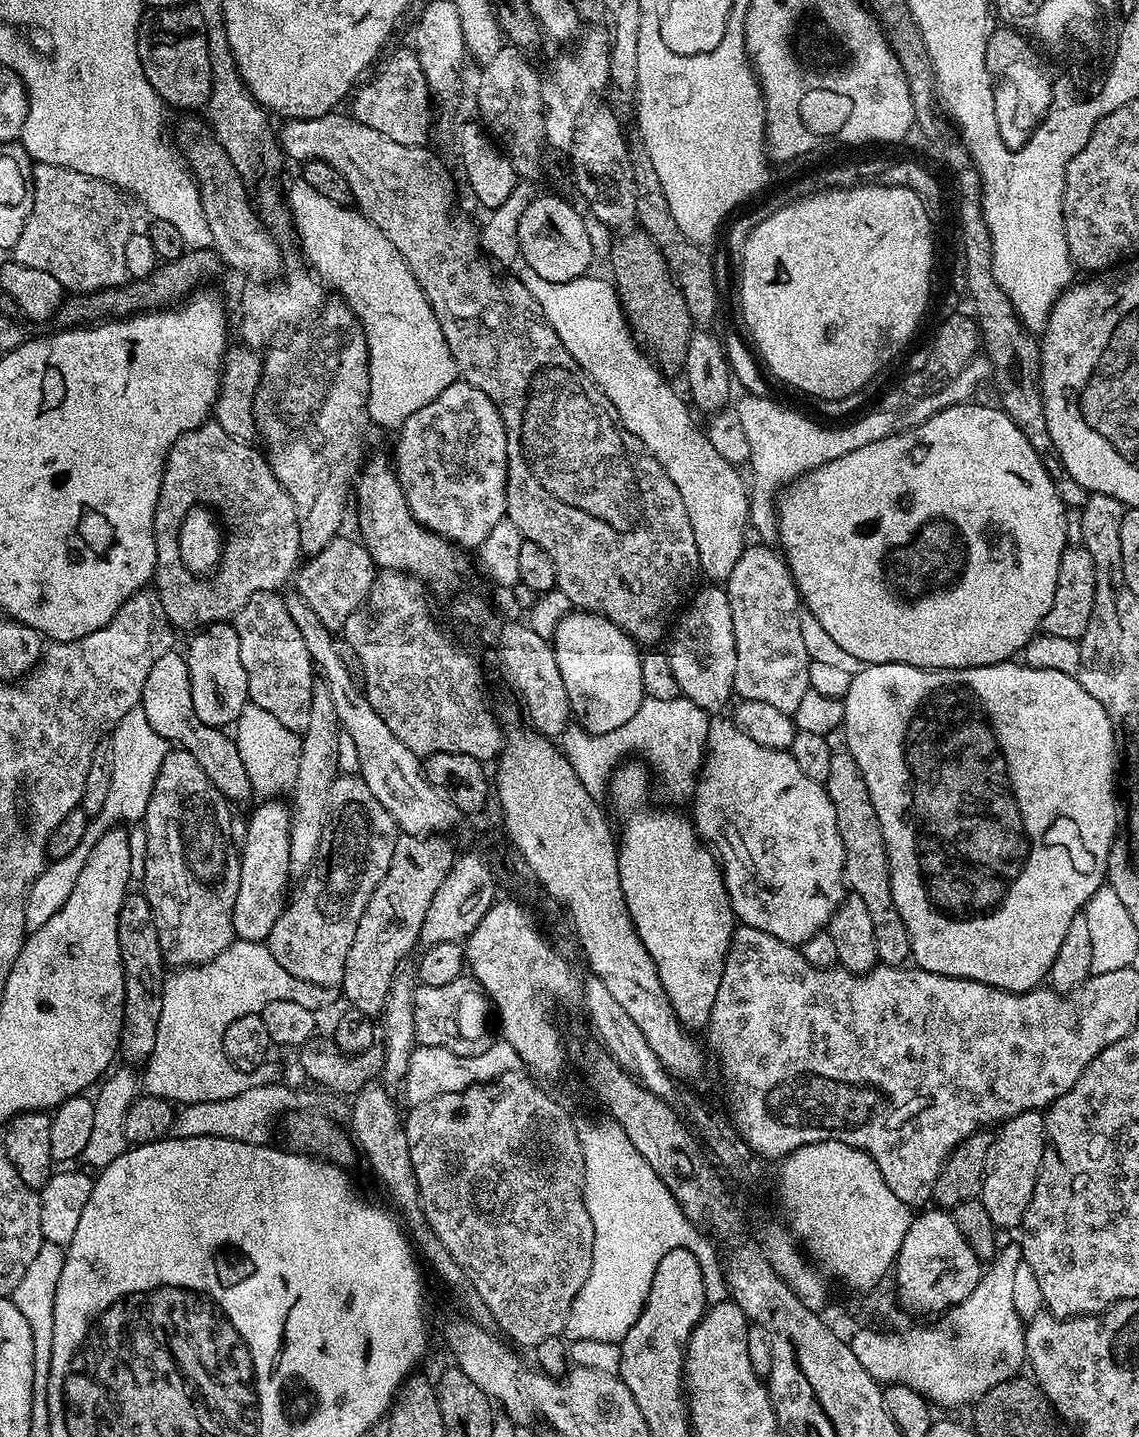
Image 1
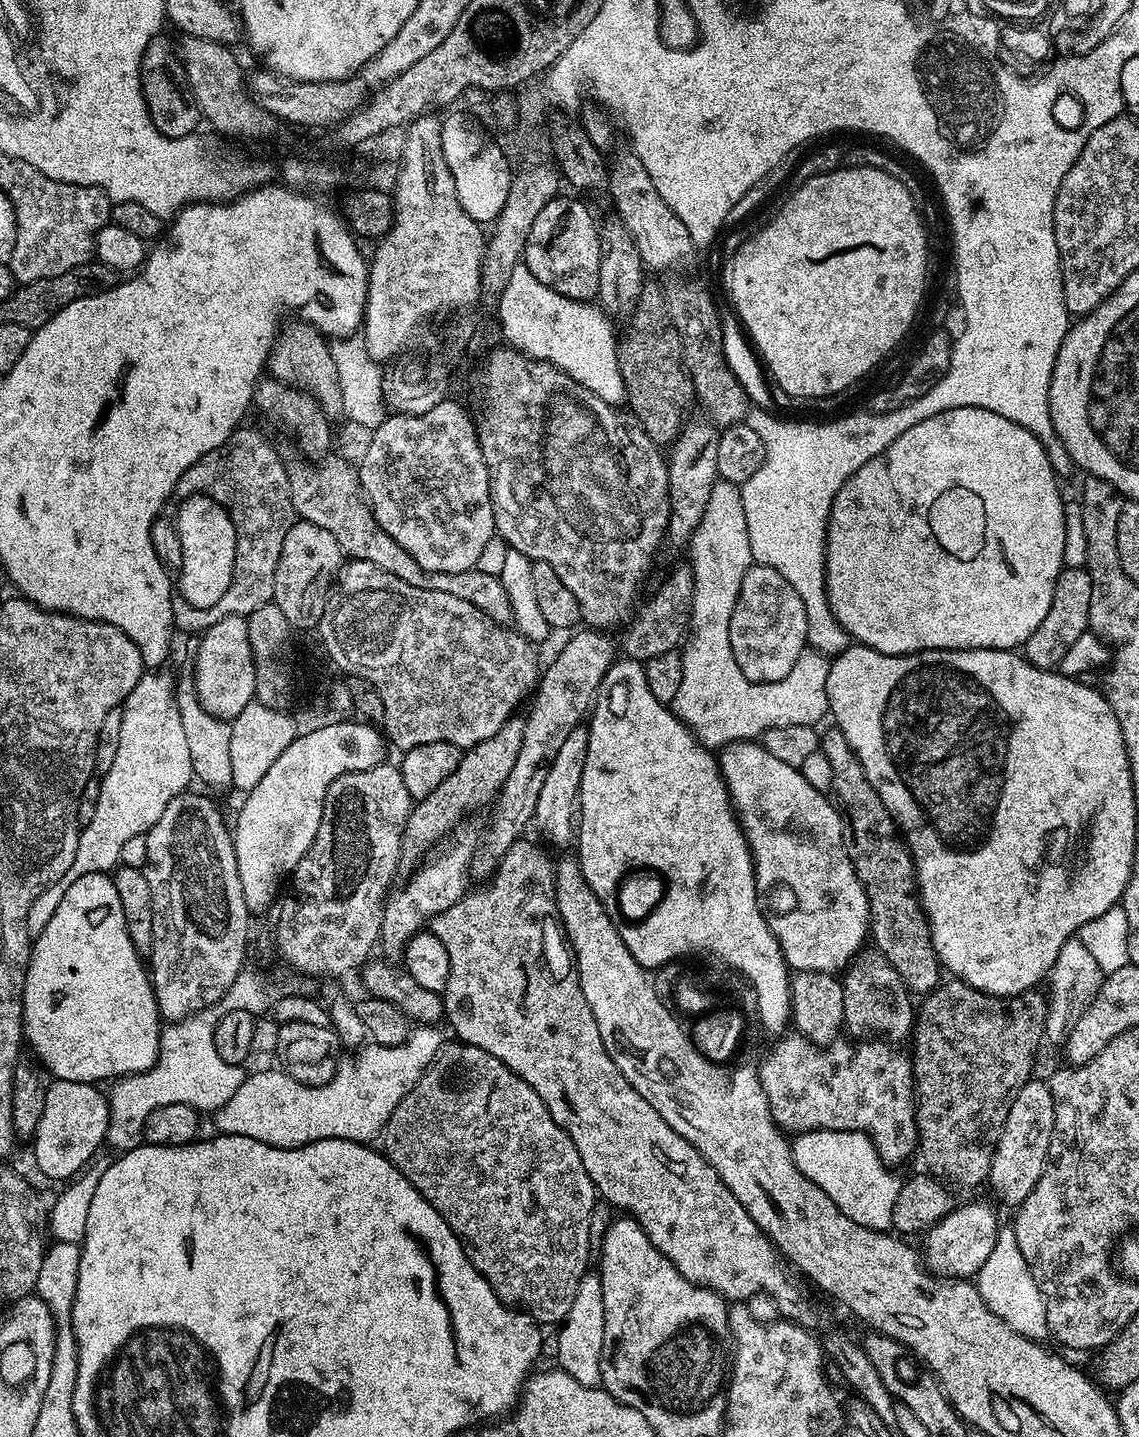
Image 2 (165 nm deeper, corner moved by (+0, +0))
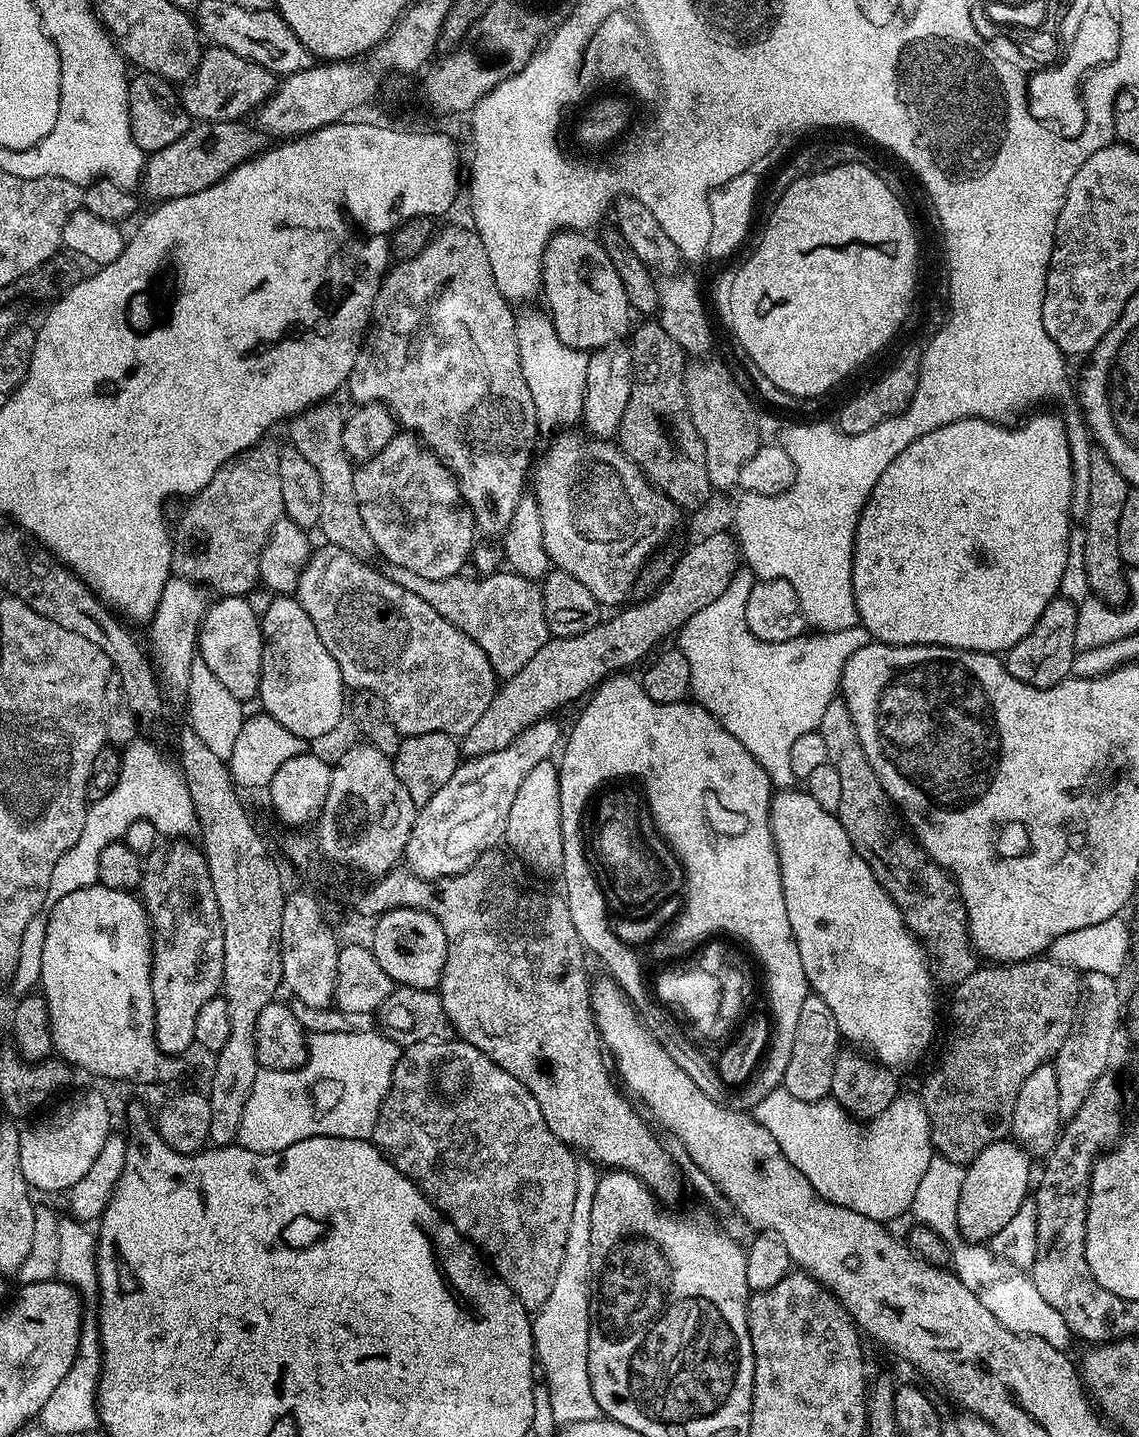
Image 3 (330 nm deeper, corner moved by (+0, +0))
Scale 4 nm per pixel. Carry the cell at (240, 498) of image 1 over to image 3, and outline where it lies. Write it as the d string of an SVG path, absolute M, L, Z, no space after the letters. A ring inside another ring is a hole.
M265 438L253 448L239 452L232 460L226 461L210 478L210 482L191 497L188 509L180 520L180 533L175 533L172 546L172 570L179 579L191 580L193 584L210 587L220 596L247 597L252 587L257 587L260 578L260 555L268 541L274 522L285 515L282 502L278 466L281 449Z

